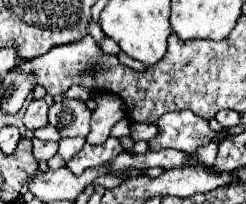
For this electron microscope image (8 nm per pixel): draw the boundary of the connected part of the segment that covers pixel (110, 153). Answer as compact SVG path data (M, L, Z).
M109 137L103 145L89 145L85 143L85 147L71 159L67 161L67 167L75 173L81 175L85 169L89 167L99 167L99 165L107 165L109 161L113 161L119 153L123 153L123 145L119 143L117 137Z

